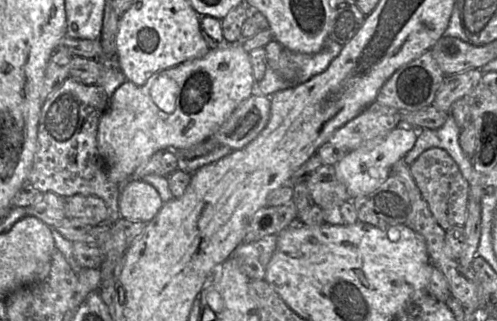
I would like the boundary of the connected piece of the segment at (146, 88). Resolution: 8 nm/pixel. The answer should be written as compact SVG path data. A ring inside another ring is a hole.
M241 42L224 43L217 49L210 50L204 57L182 63L180 65L159 71L150 76L144 85L136 85L126 80L121 84L109 98L108 107L102 114L97 131L97 149L101 156L107 176L113 183L119 184L131 175L141 164L146 162L155 152L160 149L182 149L199 144L210 139L216 130L228 119L232 112L251 95L257 82L254 79L249 53L243 48Z

